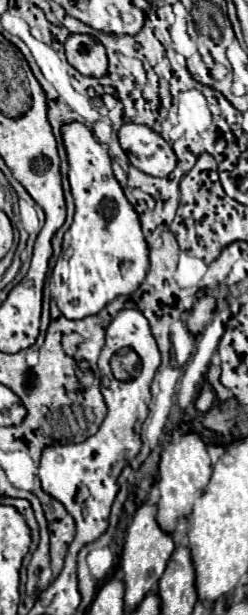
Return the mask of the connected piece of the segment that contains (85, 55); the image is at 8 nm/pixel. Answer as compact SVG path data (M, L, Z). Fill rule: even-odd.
M73 33L65 41L67 61L81 73L89 77L103 77L107 73L105 47L91 35Z

